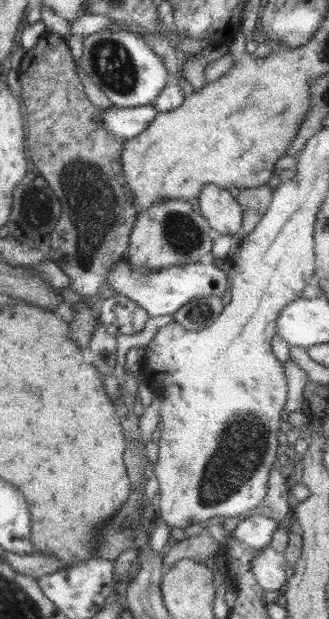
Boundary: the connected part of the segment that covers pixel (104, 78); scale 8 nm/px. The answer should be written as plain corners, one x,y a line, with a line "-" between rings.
109,30
82,38
83,53
76,64
112,105
135,107
152,104
170,81
165,64
137,34

